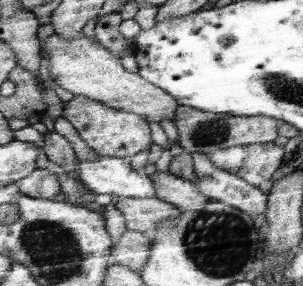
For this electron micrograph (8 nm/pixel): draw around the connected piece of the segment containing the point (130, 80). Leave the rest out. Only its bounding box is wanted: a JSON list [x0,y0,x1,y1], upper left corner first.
[45,33,180,123]

